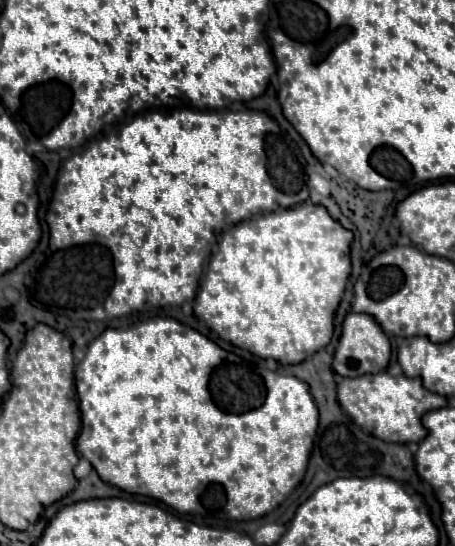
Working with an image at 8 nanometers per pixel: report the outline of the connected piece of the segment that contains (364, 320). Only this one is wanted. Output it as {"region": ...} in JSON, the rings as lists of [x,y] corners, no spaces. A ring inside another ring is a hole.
{"region":[[[347,313],[343,321],[341,339],[331,363],[333,371],[341,377],[361,377],[367,373],[381,373],[385,371],[389,357],[391,357],[391,343],[387,335],[381,331],[381,327],[375,323],[375,319],[363,313]]]}

